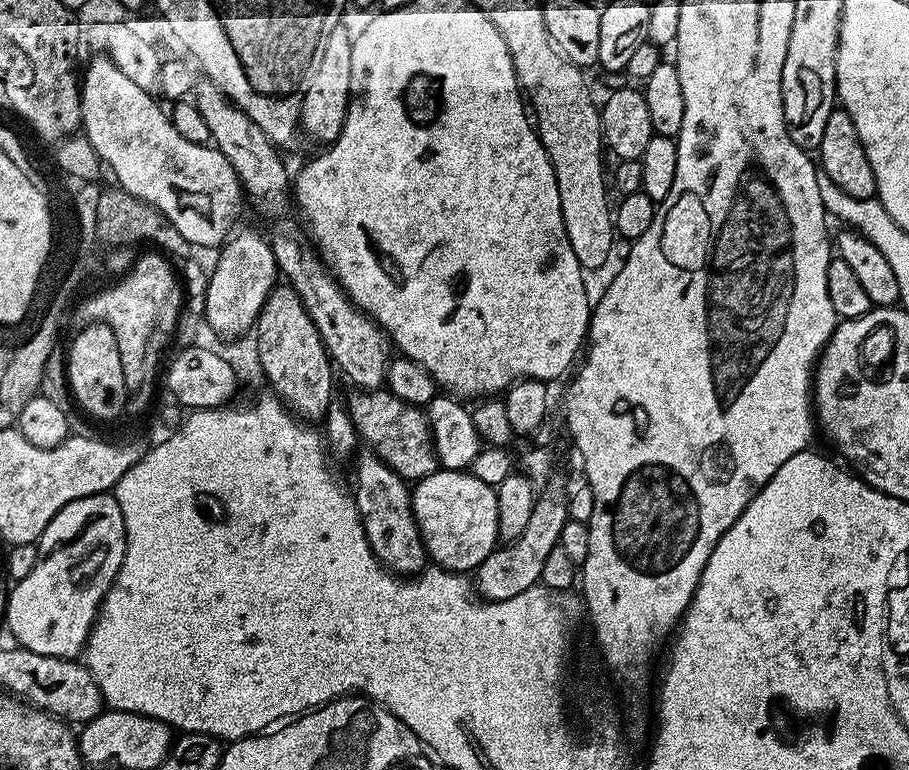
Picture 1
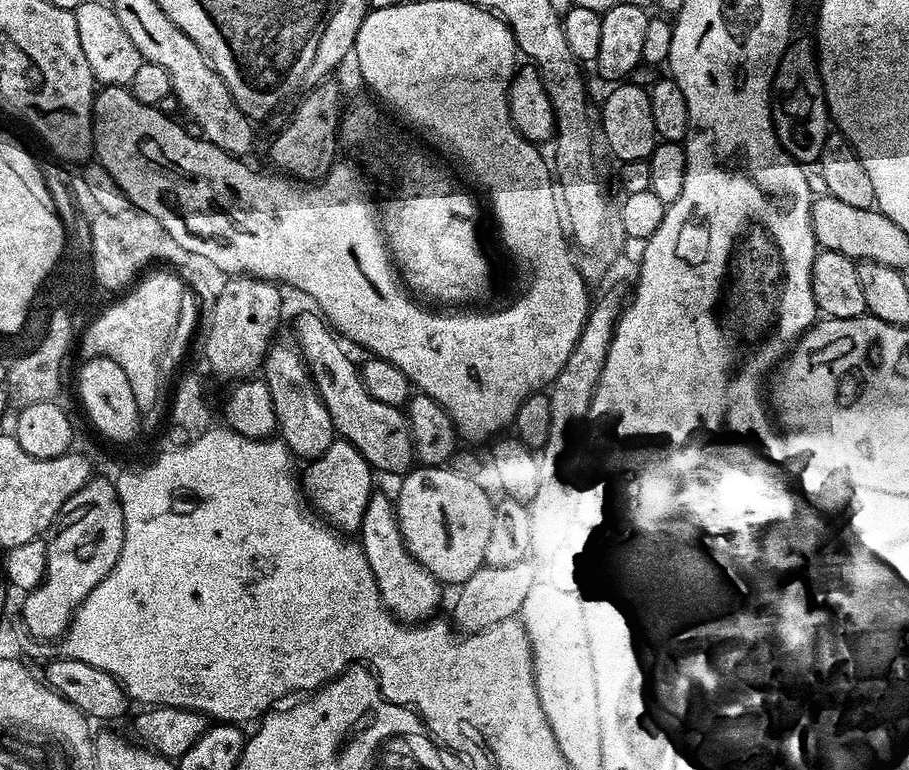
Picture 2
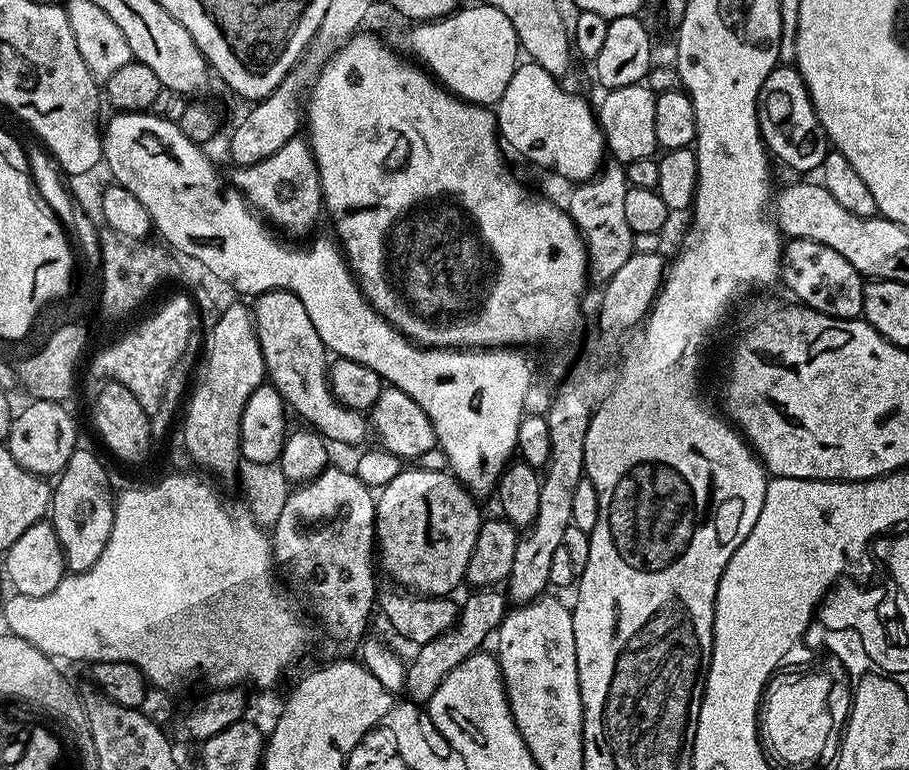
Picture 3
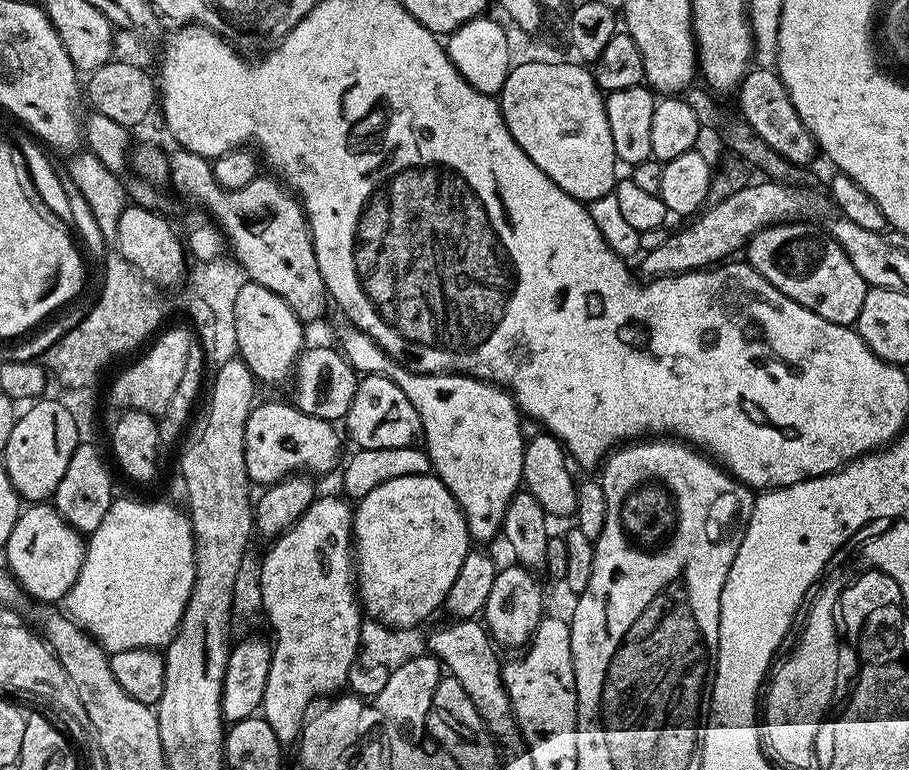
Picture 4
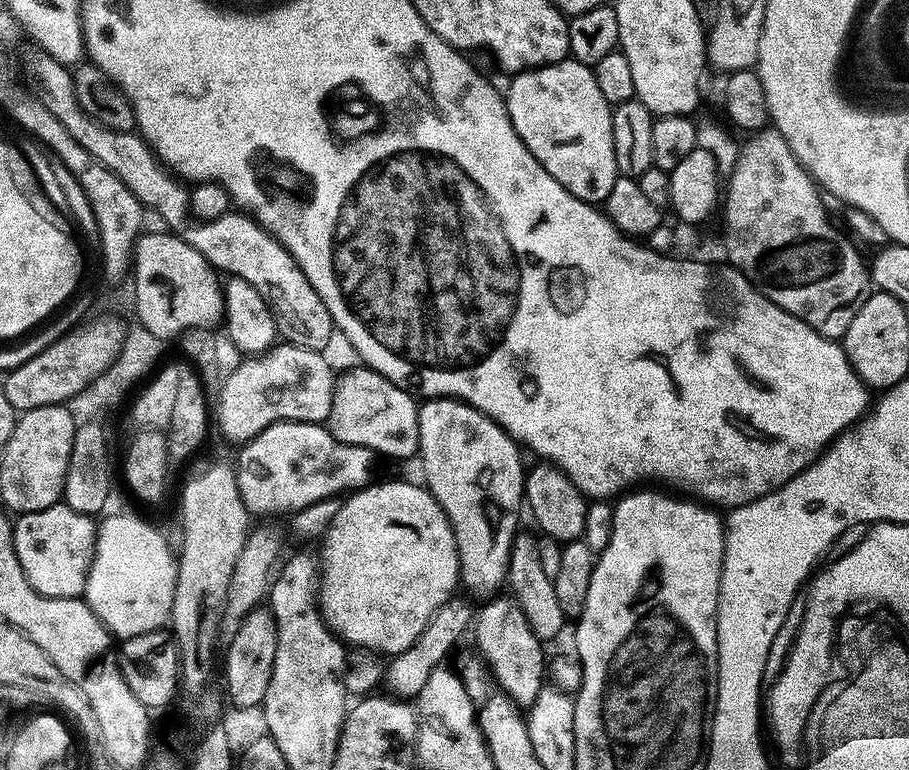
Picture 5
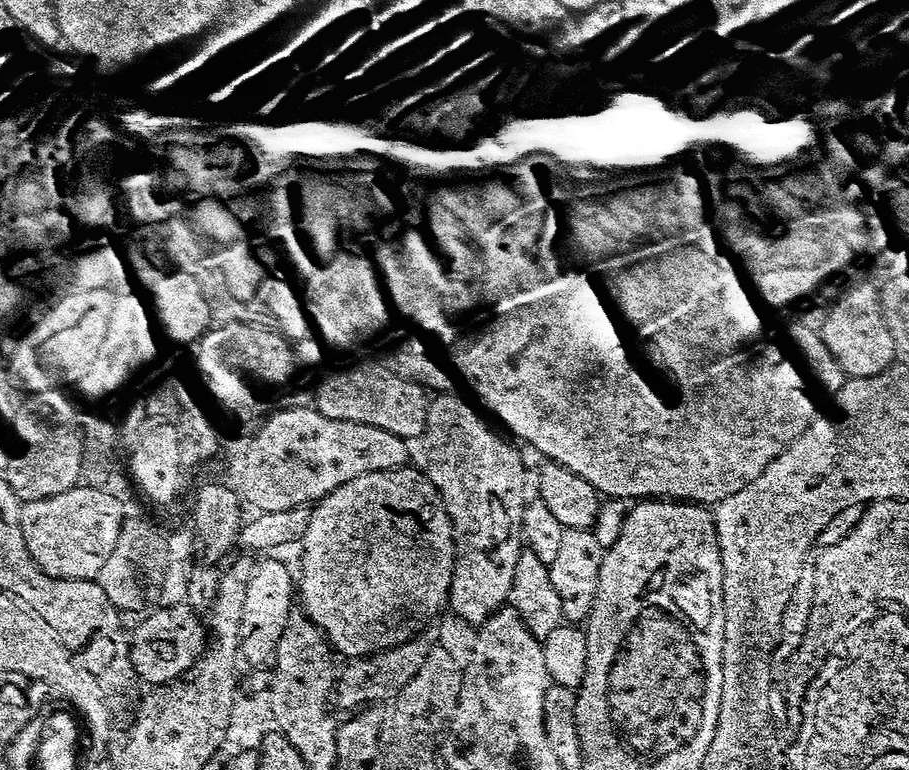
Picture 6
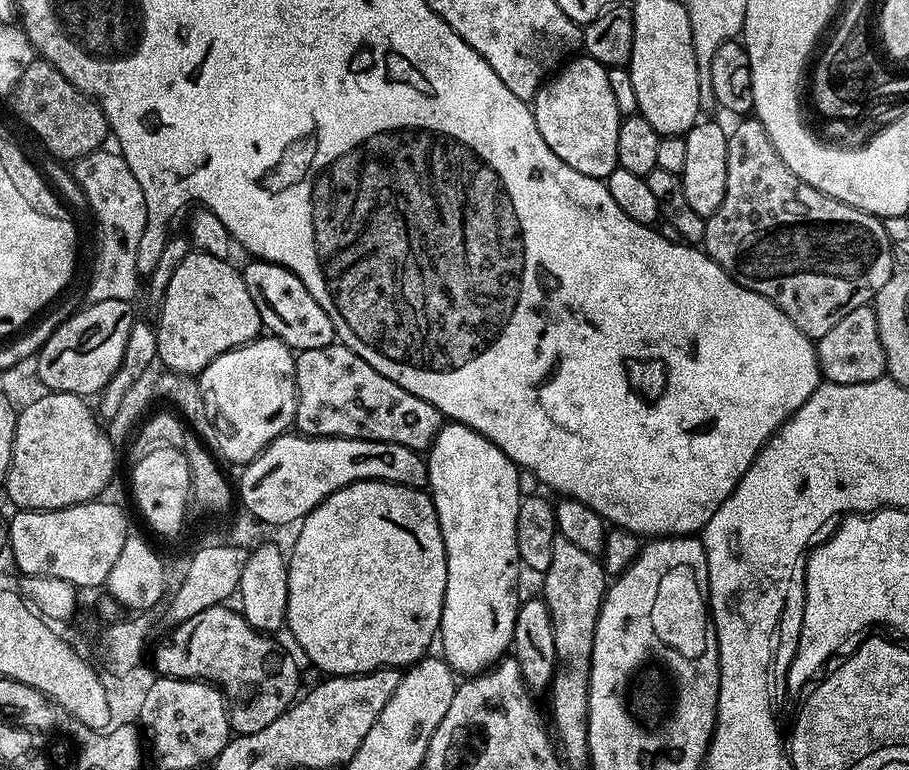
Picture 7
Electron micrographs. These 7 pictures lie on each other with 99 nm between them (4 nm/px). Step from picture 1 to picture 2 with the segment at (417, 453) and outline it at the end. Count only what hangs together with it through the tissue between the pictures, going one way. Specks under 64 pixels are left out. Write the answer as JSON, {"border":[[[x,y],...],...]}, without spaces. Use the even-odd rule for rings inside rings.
{"border":[[[312,312],[299,316],[294,342],[330,414],[337,435],[354,445],[377,473],[407,473],[414,464],[414,445],[407,415],[400,408],[378,402],[378,398],[366,390],[357,363],[353,363],[344,352],[341,341],[327,321],[319,313]]]}

